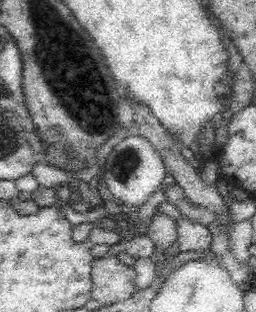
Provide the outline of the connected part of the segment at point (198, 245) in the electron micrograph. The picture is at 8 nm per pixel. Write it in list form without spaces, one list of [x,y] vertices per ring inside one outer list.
[[[179,217],[176,225],[178,232],[177,251],[211,253],[213,235],[208,227],[185,219],[185,217]]]

